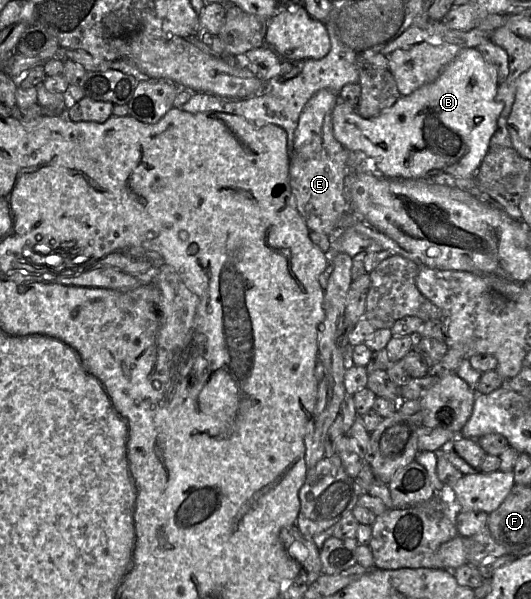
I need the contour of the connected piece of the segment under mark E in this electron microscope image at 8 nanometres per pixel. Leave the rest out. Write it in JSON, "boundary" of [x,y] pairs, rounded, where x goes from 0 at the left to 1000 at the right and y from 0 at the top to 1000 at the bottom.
{"boundary":[[[606,149],[593,155],[569,184],[556,217],[554,244],[546,267],[544,306],[559,351],[586,384],[621,392],[640,379],[640,366],[655,352],[650,295],[655,292],[655,250],[629,227],[623,190],[638,159]]]}

